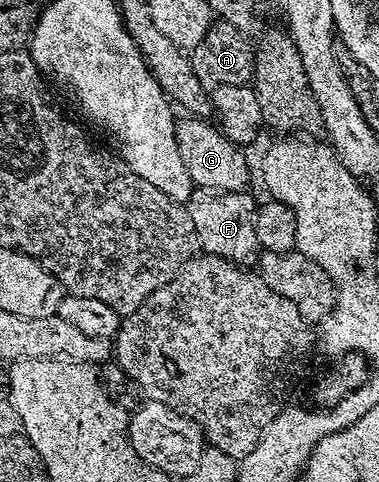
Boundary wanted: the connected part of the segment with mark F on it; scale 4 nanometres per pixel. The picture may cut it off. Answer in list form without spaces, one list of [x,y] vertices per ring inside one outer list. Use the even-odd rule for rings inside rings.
[[[211,192],[207,198],[196,197],[190,203],[191,219],[193,220],[193,228],[197,239],[197,246],[202,253],[216,254],[219,258],[224,258],[226,262],[234,263],[236,266],[247,268],[252,264],[255,254],[260,253],[259,245],[257,244],[257,232],[255,231],[255,215],[253,211],[256,209],[257,202],[250,198],[250,193],[242,194],[224,194],[222,192]]]

